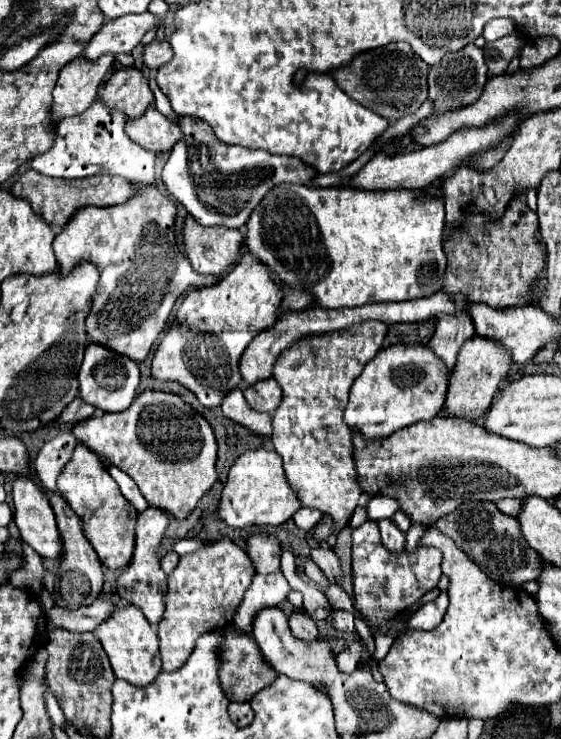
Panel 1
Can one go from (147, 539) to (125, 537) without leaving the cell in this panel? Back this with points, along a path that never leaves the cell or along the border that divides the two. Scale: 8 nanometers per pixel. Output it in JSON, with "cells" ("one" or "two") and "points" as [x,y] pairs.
{"cells":"two","points":[[120,572],[127,568],[131,564],[131,559],[133,559],[138,512]]}

